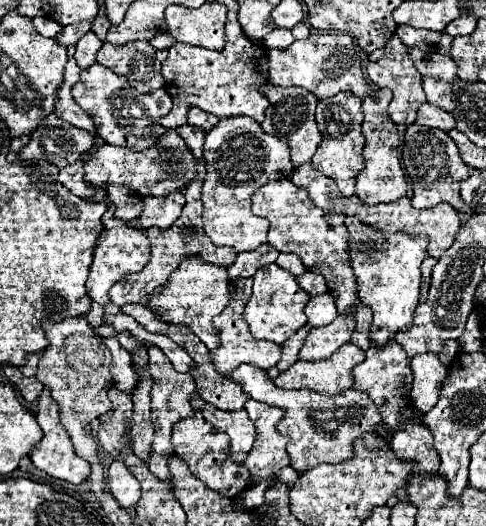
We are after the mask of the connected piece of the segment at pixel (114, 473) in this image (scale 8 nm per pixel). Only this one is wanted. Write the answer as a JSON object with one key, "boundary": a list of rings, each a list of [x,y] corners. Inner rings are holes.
{"boundary":[[[112,461],[112,465],[108,467],[106,483],[108,483],[108,489],[116,497],[120,507],[132,509],[132,507],[138,505],[138,501],[140,501],[140,483],[130,473],[130,469],[126,469],[126,465],[122,465],[122,461]]]}

